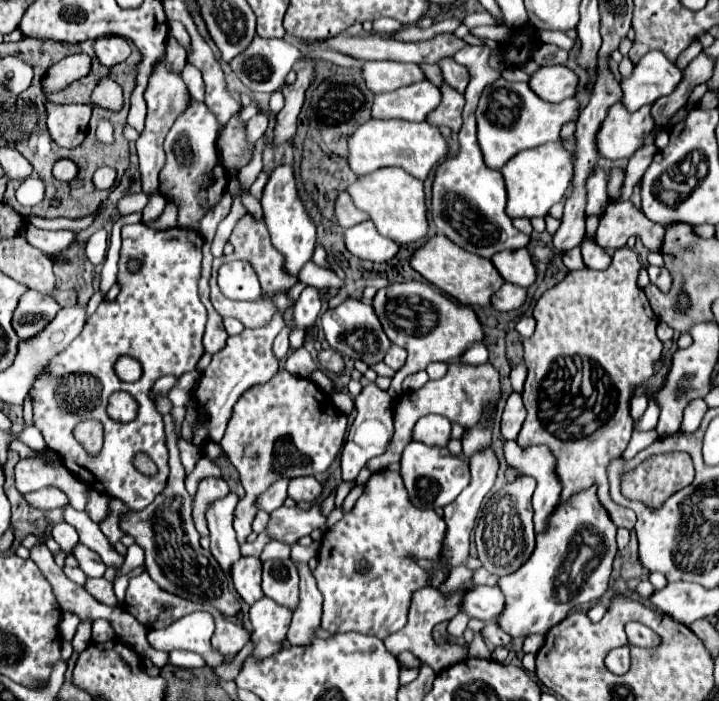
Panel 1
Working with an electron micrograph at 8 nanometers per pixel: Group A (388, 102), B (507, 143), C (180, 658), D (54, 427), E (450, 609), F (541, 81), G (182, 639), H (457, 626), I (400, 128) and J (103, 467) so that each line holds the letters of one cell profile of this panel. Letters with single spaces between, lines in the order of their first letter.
A
B
C
D J
E
F
G
H
I

